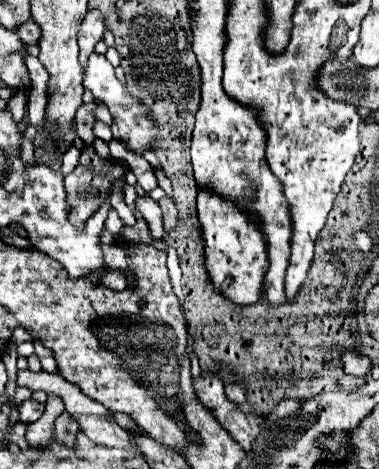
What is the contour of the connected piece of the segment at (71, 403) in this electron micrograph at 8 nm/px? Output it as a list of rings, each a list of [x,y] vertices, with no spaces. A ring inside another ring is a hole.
[[[21,370],[19,372],[19,386],[31,388],[35,390],[45,390],[47,394],[57,394],[63,398],[65,402],[65,410],[79,422],[79,428],[95,442],[95,444],[103,444],[109,448],[131,448],[131,434],[127,430],[123,430],[111,416],[111,412],[107,408],[103,408],[103,404],[91,400],[89,396],[85,396],[77,384],[71,384],[69,380],[65,380],[61,374],[47,374],[47,372],[31,372],[31,370]]]

